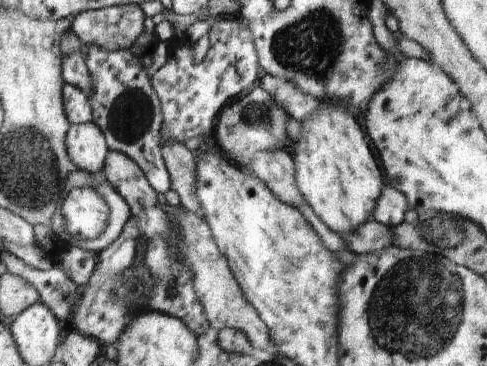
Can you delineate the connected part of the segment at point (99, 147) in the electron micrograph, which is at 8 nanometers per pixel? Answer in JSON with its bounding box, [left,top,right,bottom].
[66,124,109,176]

